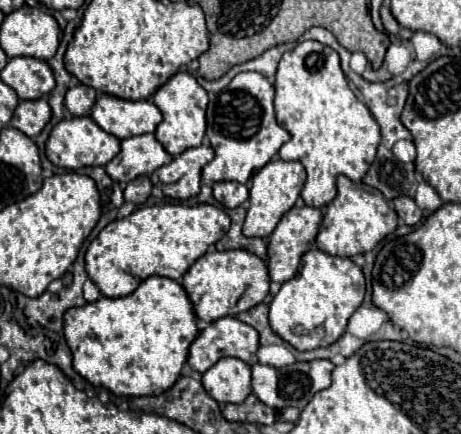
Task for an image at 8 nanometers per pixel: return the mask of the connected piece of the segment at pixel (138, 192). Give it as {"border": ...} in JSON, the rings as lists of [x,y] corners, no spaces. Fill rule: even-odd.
{"border":[[[137,176],[135,180],[131,180],[127,184],[127,188],[123,190],[123,198],[125,202],[131,202],[135,206],[143,204],[151,194],[151,180],[149,176]]]}

